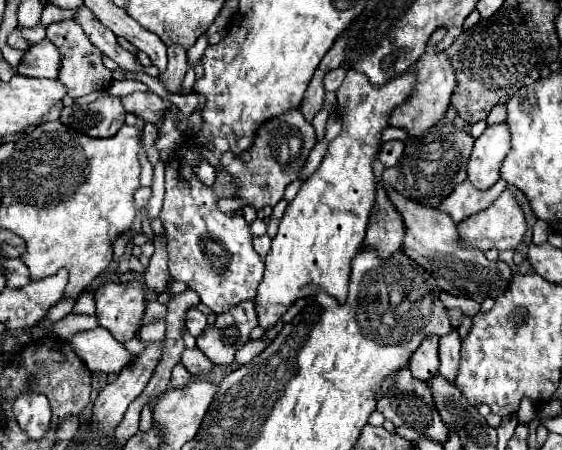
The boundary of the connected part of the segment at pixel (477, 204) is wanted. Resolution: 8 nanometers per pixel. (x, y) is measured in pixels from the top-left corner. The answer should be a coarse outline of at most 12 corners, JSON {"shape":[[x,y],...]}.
{"shape":[[499,178],[489,190],[461,182],[439,206],[455,222],[489,206],[507,188]]}

